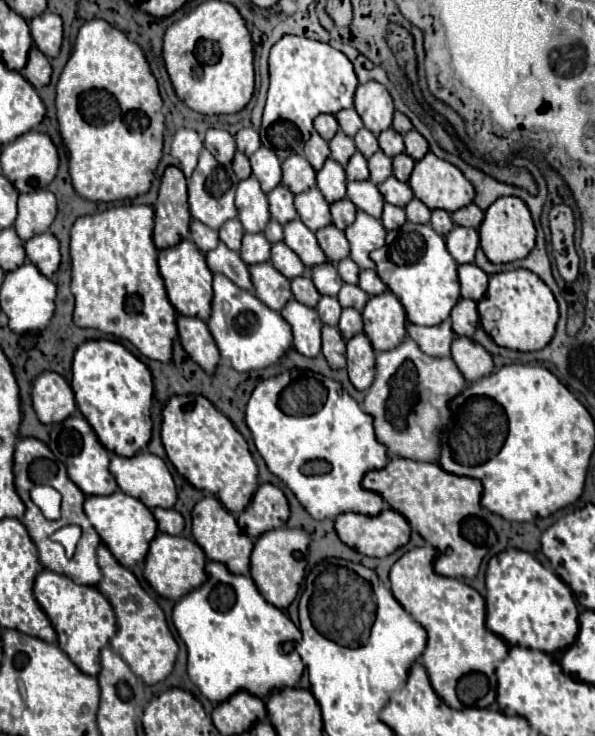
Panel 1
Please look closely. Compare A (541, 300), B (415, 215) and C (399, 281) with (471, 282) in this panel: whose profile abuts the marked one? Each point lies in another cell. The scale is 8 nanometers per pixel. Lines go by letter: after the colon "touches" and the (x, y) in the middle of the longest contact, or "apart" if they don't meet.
A: touches (485, 289)
B: apart
C: touches (458, 281)

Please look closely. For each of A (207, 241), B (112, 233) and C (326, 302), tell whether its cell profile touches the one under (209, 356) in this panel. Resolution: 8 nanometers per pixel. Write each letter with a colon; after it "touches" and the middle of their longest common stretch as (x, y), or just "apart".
A: apart
B: touches (176, 326)
C: apart

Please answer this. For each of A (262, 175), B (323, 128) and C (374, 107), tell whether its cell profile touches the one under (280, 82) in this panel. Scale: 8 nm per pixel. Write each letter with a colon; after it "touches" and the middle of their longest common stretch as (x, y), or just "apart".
A: touches (271, 147)
B: touches (320, 114)
C: touches (353, 95)

